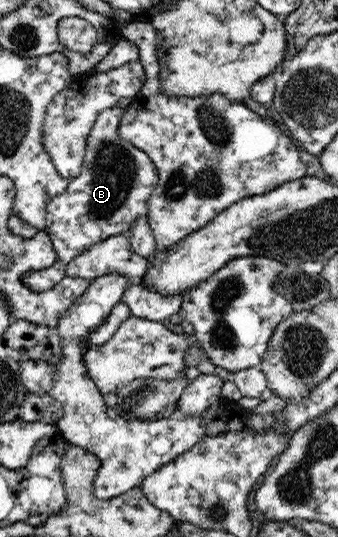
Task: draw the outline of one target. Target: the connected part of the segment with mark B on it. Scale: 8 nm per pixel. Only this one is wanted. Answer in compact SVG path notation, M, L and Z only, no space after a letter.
M117 105L97 115L88 136L82 173L70 179L66 192L47 204L45 230L58 259L51 267L26 275L25 283L34 291L52 289L67 277L66 269L71 259L110 236L126 234L138 217L147 216L147 204L159 181L158 171L144 151L118 135L123 112Z

